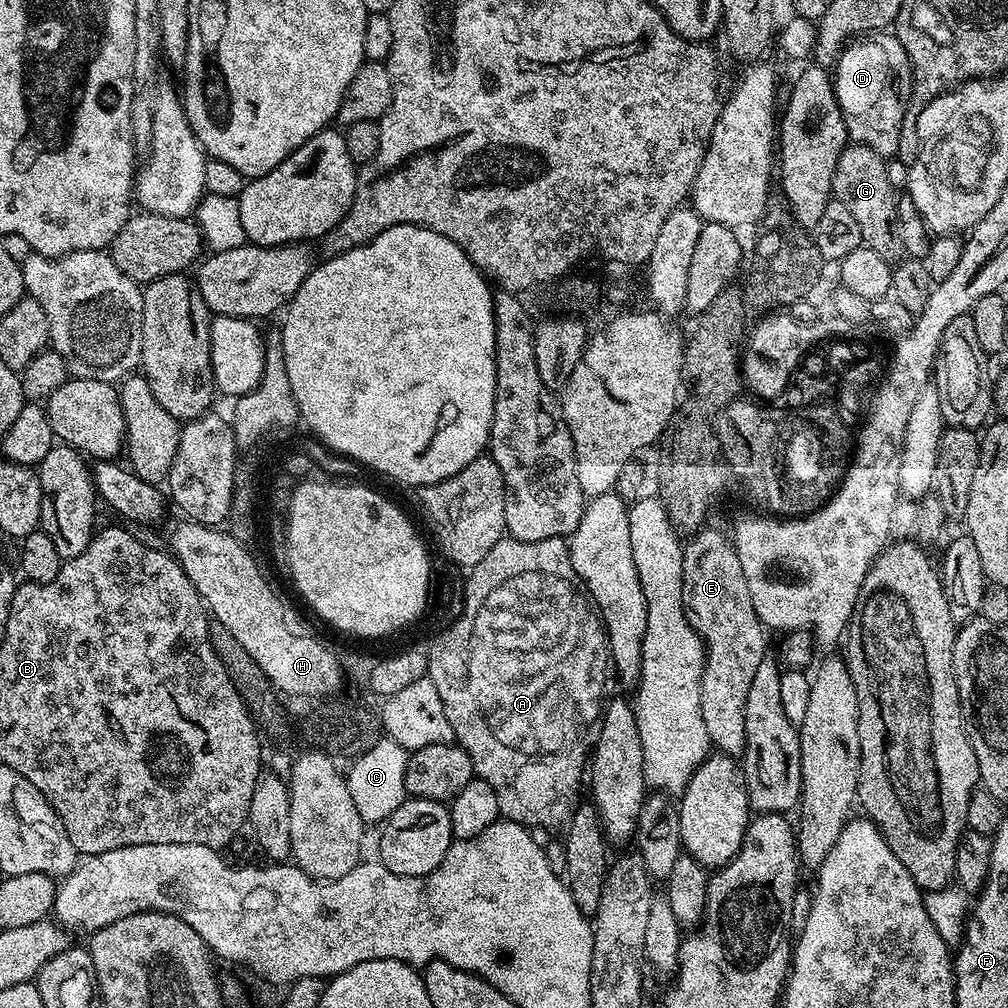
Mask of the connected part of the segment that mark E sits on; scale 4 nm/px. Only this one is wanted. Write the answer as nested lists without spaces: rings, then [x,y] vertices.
[[[704,526],[691,537],[692,540],[683,545],[684,561],[682,562],[682,582],[684,583],[684,613],[687,614],[692,629],[704,642],[704,673],[700,687],[700,705],[702,706],[702,722],[706,722],[709,741],[716,744],[725,756],[739,757],[744,750],[746,738],[746,690],[750,690],[750,682],[754,678],[756,661],[765,655],[764,635],[766,629],[761,624],[754,610],[754,602],[750,598],[750,590],[746,586],[746,574],[742,574],[742,562],[738,562],[736,549],[732,541],[716,528]]]

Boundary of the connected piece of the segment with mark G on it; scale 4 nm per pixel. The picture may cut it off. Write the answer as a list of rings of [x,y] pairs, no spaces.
[[[849,143],[838,158],[838,166],[832,179],[832,191],[835,199],[849,208],[850,215],[857,219],[863,245],[889,262],[899,261],[905,255],[896,213],[898,192],[892,187],[888,177],[885,157],[874,154],[874,150],[870,150],[870,146],[865,144]]]

